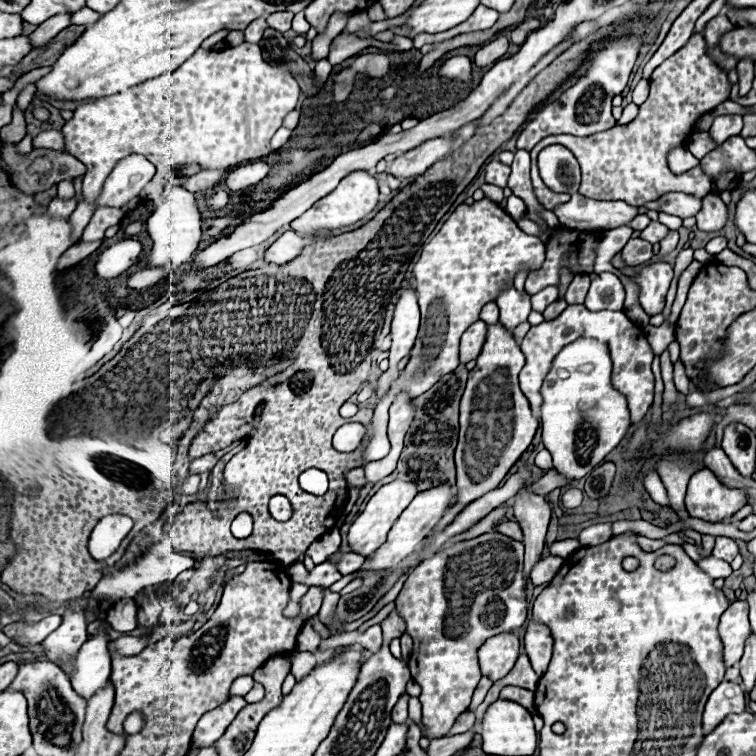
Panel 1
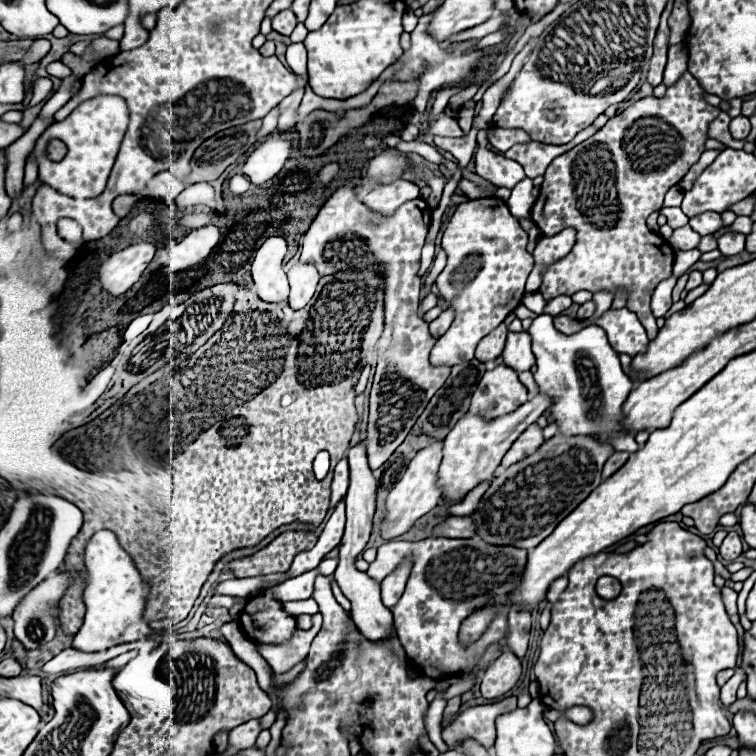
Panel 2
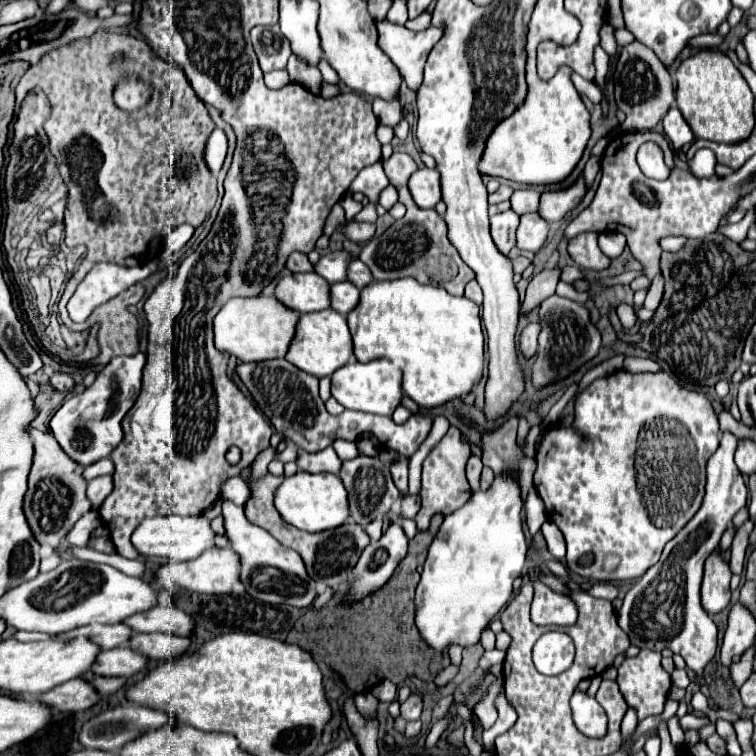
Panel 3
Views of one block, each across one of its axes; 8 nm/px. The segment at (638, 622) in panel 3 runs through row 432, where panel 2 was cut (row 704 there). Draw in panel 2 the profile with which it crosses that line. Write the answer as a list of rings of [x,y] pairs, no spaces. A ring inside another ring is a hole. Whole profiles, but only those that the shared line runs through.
[[[734,674],[724,686],[722,686],[722,704],[728,708],[730,704],[734,704],[736,702],[736,690],[738,690],[738,686],[740,686],[740,682],[744,680],[746,676],[744,674]]]

